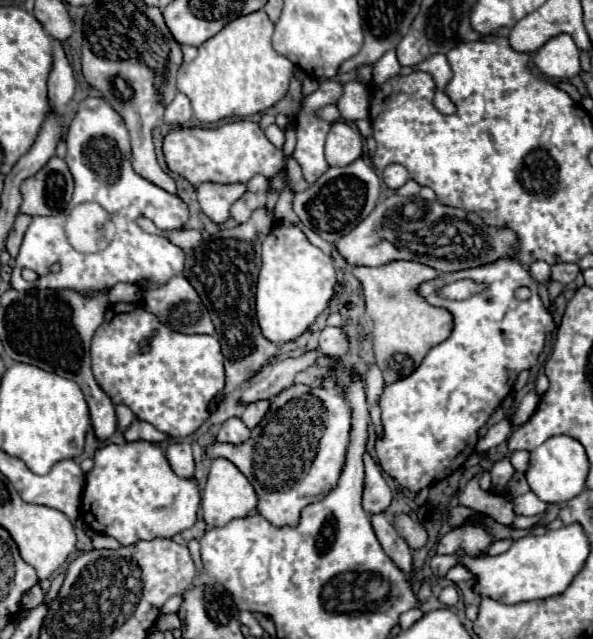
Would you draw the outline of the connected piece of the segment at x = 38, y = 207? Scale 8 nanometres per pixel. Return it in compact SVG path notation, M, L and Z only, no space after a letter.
M52 157L34 177L26 179L22 183L22 205L20 205L20 213L26 213L26 215L58 215L58 213L64 213L64 209L68 207L70 199L72 199L72 191L74 191L74 181L72 181L72 175L70 175L70 169L66 165L64 159L60 157Z

